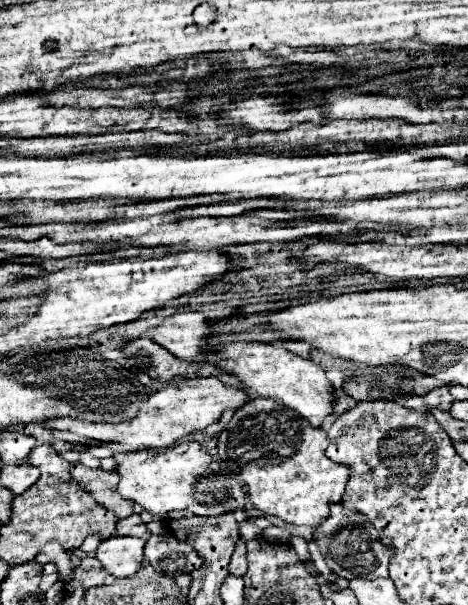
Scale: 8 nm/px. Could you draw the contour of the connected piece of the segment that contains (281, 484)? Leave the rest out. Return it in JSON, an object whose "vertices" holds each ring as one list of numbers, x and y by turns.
{"vertices":[[316,426,314,430,302,430,302,442,290,458,282,462,270,462,270,466,254,466,254,462,242,462,240,478,246,486,246,494,254,508,266,516,276,516,290,524,318,526,330,514,330,502,340,502,350,470,324,456,328,446,326,430]]}

